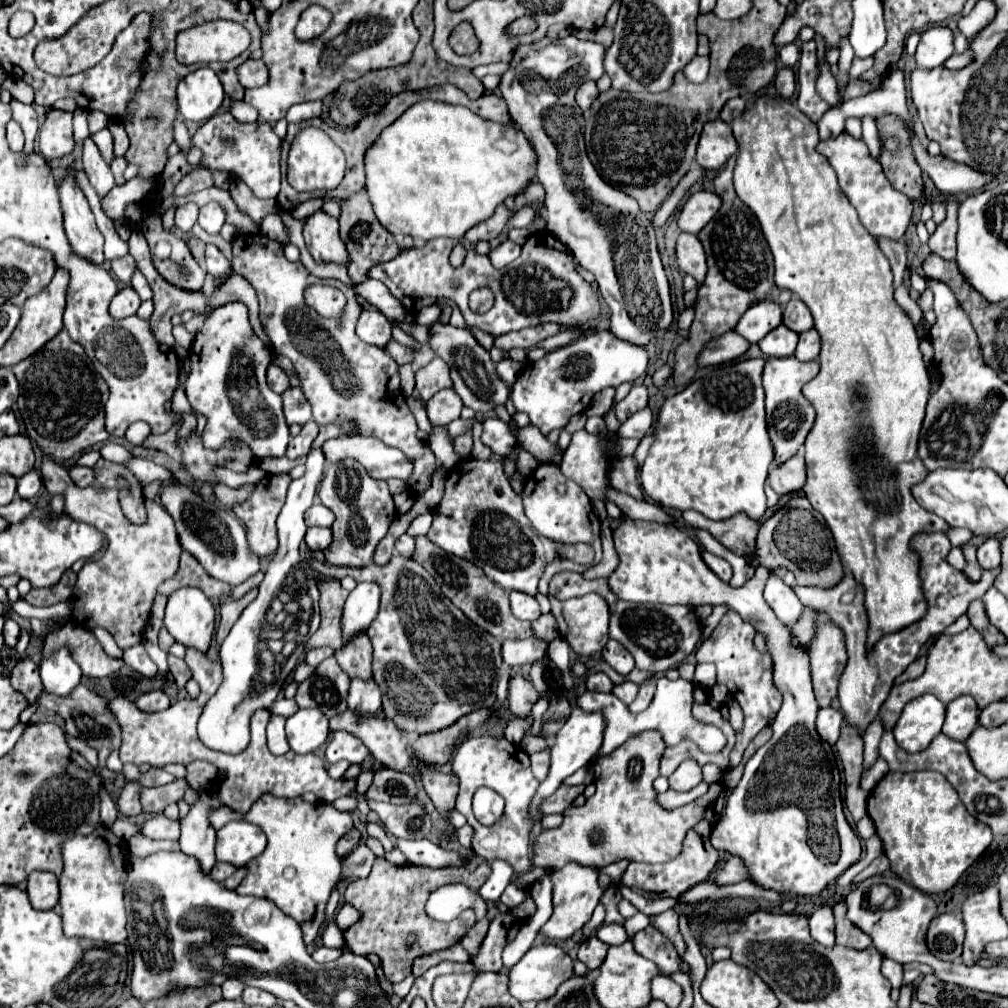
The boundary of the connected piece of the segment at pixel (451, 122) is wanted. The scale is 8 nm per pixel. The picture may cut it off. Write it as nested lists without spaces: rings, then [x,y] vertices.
[[[423,100],[377,136],[365,156],[365,176],[375,216],[391,234],[413,236],[425,242],[439,236],[459,240],[471,226],[487,220],[497,204],[535,178],[535,150],[521,130],[483,120],[463,106]]]

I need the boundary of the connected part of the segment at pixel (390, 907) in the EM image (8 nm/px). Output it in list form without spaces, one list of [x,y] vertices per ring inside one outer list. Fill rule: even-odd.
[[[377,858],[371,874],[365,880],[349,882],[345,890],[345,902],[355,906],[363,914],[363,918],[345,932],[347,946],[355,954],[363,956],[377,954],[381,958],[381,968],[385,972],[385,978],[389,982],[401,982],[411,972],[411,964],[417,956],[425,956],[455,946],[463,938],[467,928],[471,928],[477,920],[473,910],[465,910],[459,918],[447,924],[431,920],[425,912],[425,902],[429,894],[435,888],[441,888],[443,884],[451,882],[469,884],[469,888],[479,890],[489,874],[491,874],[489,864],[481,864],[477,872],[469,874],[465,868],[459,866],[447,866],[437,870],[425,866],[393,866],[385,858]],[[409,934],[417,936],[417,942],[411,948],[407,948]]]

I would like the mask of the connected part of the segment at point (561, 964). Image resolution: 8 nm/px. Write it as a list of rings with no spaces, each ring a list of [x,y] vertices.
[[[541,944],[533,946],[511,970],[509,970],[509,990],[511,996],[525,1002],[525,1000],[547,1000],[555,994],[557,986],[573,976],[573,960],[555,944]]]

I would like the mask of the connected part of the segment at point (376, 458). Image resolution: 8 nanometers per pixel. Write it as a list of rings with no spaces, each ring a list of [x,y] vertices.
[[[373,436],[333,438],[323,444],[323,452],[331,462],[343,458],[353,458],[361,462],[367,468],[367,472],[377,480],[407,480],[407,476],[411,476],[411,460],[407,460],[407,456],[401,450],[387,448],[387,444]]]

